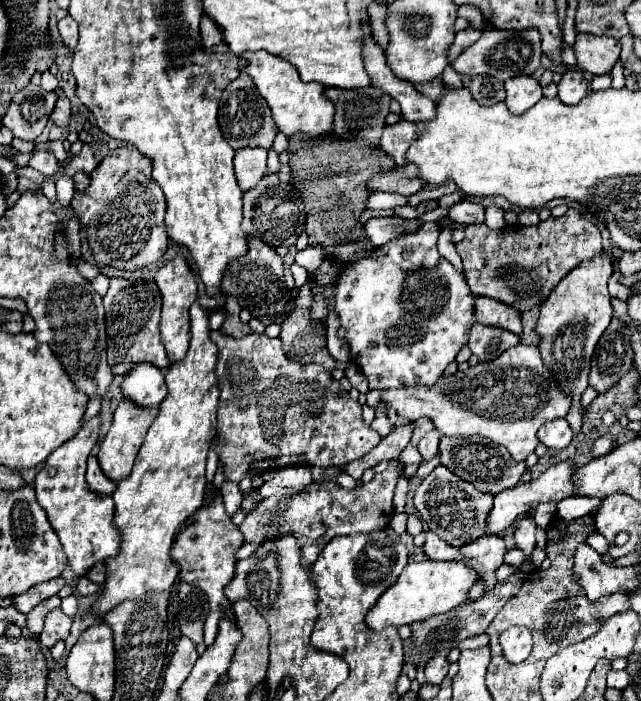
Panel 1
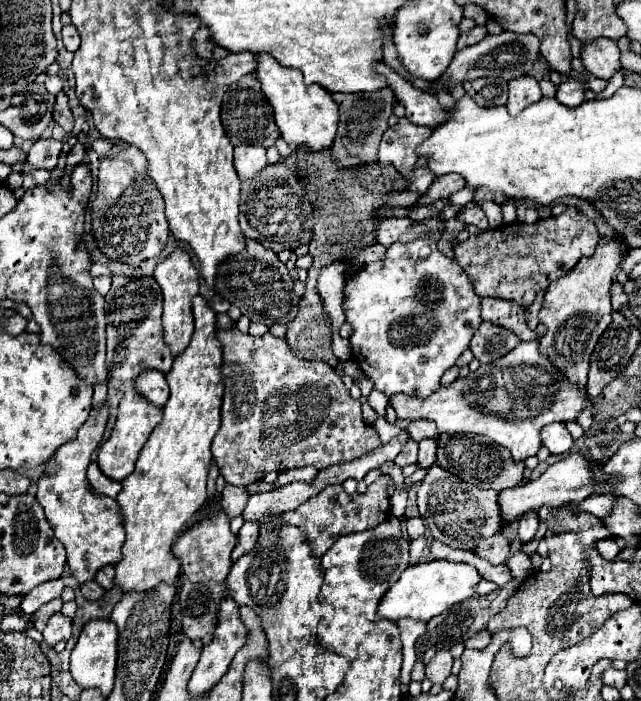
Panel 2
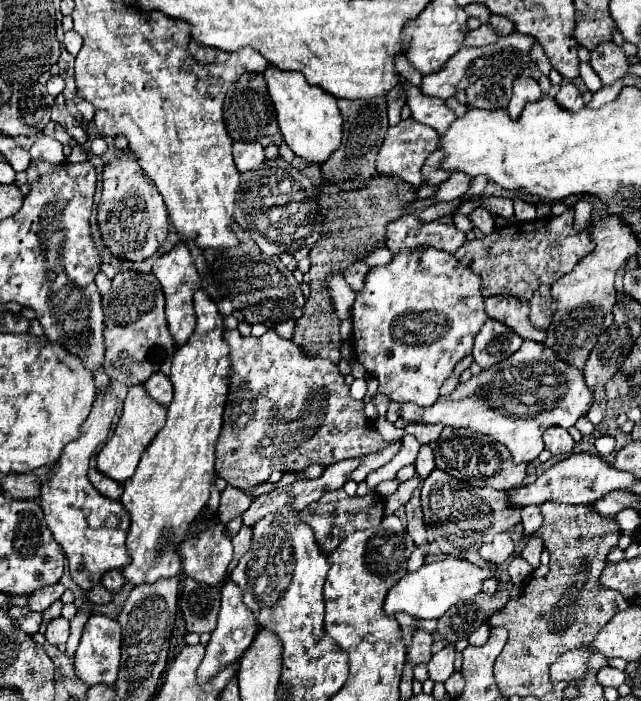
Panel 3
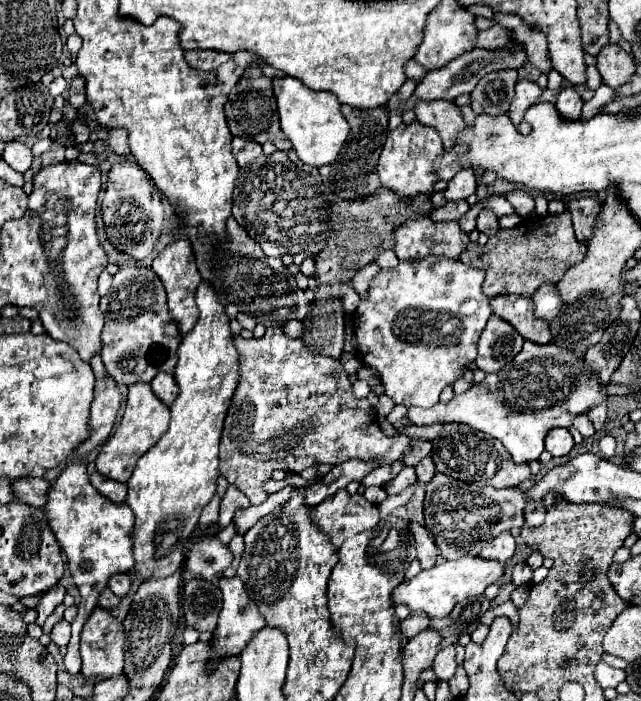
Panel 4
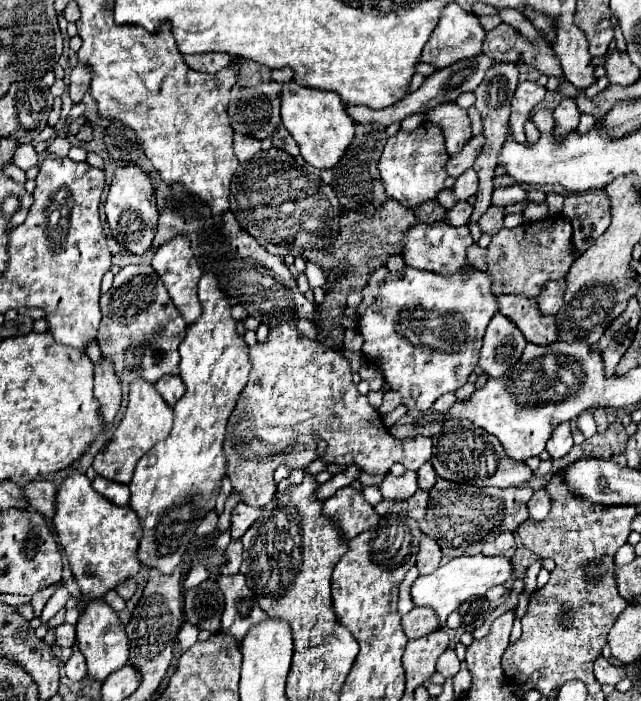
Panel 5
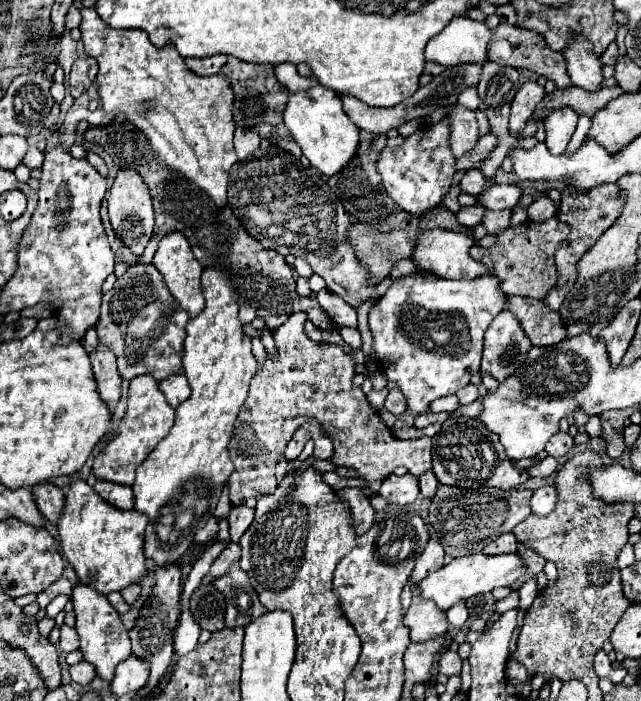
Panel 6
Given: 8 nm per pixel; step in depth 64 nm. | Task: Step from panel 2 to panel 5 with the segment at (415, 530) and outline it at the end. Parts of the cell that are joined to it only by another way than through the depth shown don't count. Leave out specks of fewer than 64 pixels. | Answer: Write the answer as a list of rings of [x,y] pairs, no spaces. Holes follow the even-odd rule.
[[[424,536],[424,540],[420,542],[420,552],[416,556],[416,566],[418,566],[420,576],[422,574],[432,574],[440,566],[440,560],[442,560],[440,546],[436,544],[436,540]]]

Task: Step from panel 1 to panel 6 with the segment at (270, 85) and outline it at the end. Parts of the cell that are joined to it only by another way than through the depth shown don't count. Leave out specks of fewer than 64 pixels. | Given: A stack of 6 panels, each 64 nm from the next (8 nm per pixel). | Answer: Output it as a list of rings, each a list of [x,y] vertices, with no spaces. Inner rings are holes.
[[[314,86],[304,92],[290,92],[284,110],[284,122],[292,132],[294,140],[300,144],[302,154],[310,160],[314,168],[318,168],[326,176],[334,176],[344,170],[358,152],[360,128],[356,128],[356,124],[348,120],[348,116],[342,112],[340,96],[330,88]]]

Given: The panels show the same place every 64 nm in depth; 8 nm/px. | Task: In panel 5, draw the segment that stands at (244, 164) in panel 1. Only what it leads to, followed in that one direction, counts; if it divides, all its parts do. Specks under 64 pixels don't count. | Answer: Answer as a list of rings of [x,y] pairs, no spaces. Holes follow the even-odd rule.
[[[236,132],[236,134],[234,134],[234,152],[236,152],[236,156],[238,156],[240,162],[246,162],[246,160],[250,160],[256,152],[260,152],[260,140]]]

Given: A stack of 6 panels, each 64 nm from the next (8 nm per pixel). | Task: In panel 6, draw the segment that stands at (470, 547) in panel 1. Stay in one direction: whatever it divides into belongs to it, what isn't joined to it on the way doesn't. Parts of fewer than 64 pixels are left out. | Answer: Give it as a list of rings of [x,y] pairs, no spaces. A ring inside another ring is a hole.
[[[502,534],[498,540],[488,544],[482,552],[484,554],[508,554],[508,552],[516,552],[516,544],[518,540],[514,538],[514,534]]]

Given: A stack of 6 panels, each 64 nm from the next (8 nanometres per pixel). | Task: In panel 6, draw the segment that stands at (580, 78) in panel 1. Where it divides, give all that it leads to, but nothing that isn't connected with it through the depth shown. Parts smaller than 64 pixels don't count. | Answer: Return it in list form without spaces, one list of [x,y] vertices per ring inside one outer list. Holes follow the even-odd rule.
[[[562,108],[560,112],[552,112],[546,120],[544,120],[544,128],[546,128],[546,140],[544,144],[548,146],[548,150],[558,156],[566,150],[574,130],[576,130],[576,122],[578,116],[576,112]]]

